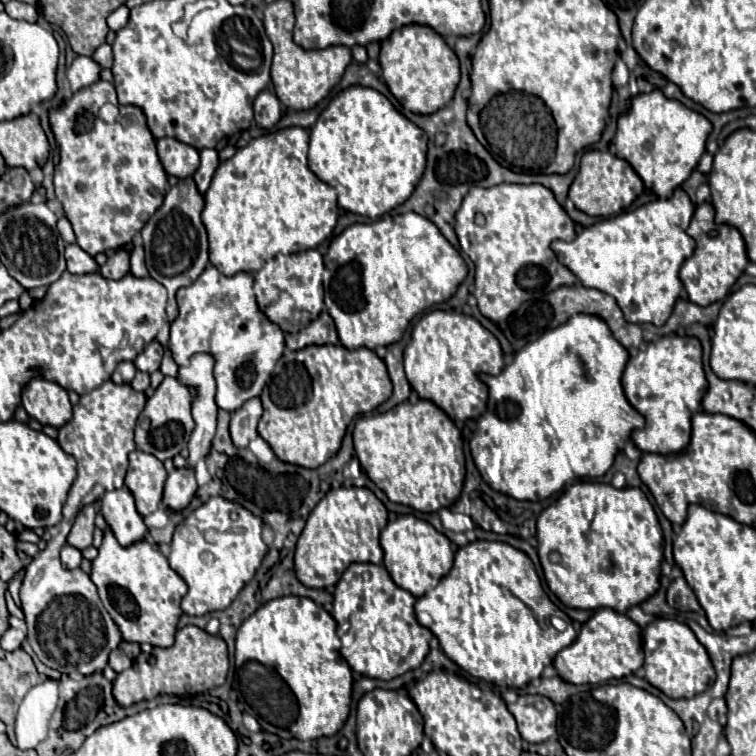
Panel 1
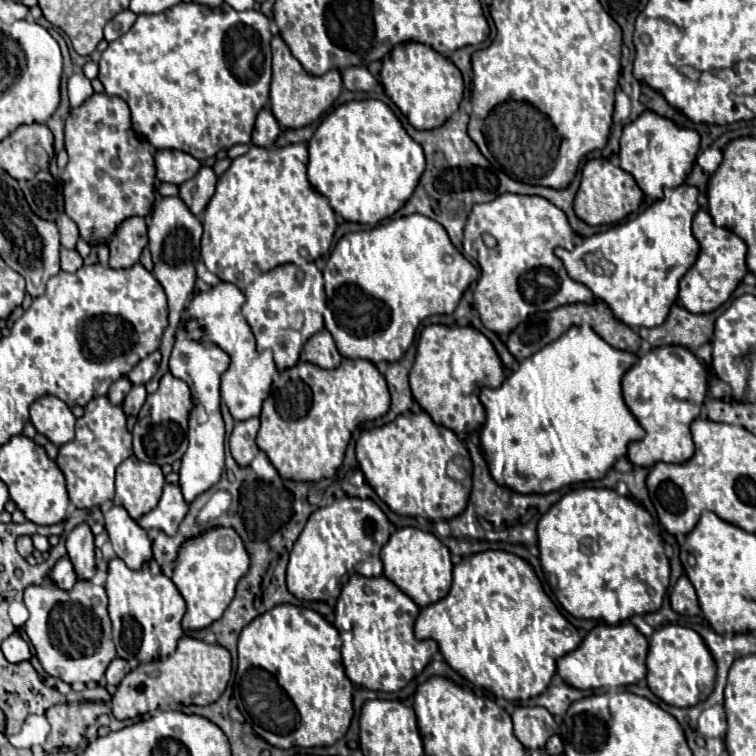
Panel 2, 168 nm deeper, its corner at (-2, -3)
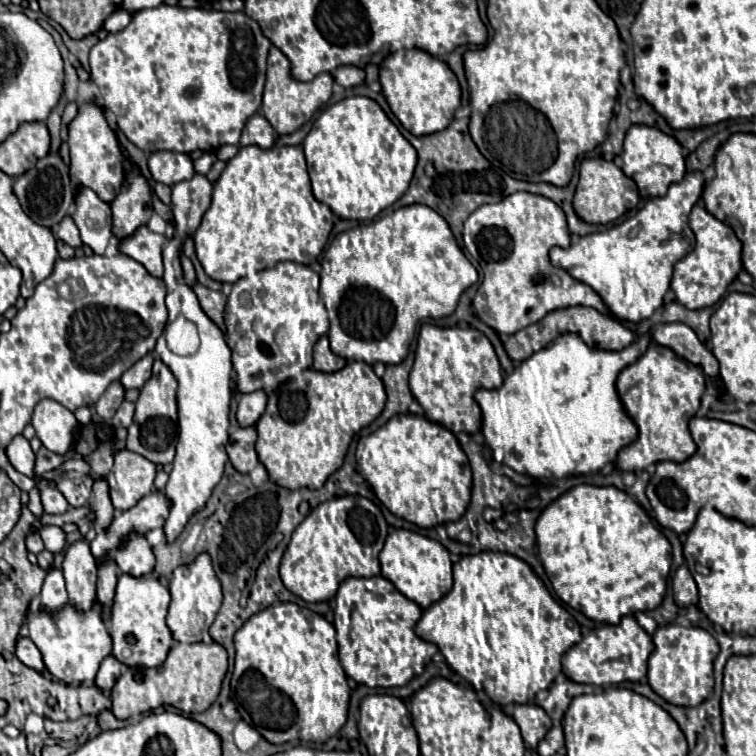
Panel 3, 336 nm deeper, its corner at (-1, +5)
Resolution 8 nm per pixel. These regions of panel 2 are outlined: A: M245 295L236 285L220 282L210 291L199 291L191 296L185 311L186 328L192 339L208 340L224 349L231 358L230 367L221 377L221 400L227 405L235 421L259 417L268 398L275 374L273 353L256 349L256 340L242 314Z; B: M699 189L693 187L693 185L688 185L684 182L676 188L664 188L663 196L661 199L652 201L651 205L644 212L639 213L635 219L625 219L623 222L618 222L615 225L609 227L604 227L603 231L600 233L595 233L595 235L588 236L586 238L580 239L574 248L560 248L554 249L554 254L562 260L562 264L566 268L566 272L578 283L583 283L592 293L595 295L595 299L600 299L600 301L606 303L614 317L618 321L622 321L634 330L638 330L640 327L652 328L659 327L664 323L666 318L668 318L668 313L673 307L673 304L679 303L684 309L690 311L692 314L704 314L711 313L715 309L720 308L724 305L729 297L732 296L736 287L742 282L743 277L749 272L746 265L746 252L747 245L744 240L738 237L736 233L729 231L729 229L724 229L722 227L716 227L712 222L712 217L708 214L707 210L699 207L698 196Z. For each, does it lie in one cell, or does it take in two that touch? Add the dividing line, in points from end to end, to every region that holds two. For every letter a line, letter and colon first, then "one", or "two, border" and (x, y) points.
A: one
B: two, border (701, 208), (693, 215), (690, 225), (699, 251), (695, 261), (679, 279), (678, 302)

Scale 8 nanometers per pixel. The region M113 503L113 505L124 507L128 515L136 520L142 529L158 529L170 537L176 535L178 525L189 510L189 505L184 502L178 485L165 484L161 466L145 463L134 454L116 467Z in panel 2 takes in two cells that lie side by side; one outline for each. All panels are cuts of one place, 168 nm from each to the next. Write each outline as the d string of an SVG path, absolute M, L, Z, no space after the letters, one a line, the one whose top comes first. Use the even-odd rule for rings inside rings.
M132 454L116 467L113 505L124 507L132 519L140 519L155 509L164 486L161 466L145 463Z
M165 484L162 496L155 509L140 516L136 523L142 529L158 529L164 531L167 536L174 536L178 531L178 525L185 518L189 505L184 502L177 484Z

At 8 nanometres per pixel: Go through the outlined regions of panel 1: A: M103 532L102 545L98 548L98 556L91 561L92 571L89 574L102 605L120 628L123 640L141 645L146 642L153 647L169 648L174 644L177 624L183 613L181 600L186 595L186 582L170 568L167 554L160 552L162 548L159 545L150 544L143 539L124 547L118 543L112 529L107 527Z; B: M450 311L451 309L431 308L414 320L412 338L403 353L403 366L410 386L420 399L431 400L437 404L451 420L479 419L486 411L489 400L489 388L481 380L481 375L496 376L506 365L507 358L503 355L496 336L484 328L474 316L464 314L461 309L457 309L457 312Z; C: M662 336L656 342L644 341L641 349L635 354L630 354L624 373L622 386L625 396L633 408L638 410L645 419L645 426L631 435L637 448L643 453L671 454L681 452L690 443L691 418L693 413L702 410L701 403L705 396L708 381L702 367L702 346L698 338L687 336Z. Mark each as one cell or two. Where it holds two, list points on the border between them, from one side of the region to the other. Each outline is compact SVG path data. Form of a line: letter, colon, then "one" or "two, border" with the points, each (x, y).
A: one
B: one
C: one

